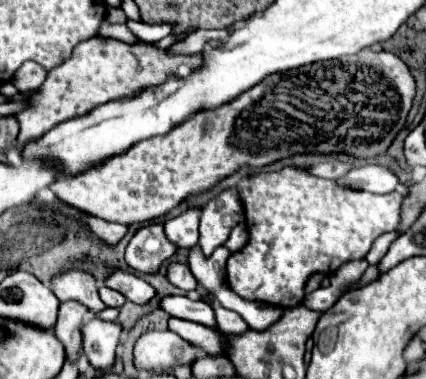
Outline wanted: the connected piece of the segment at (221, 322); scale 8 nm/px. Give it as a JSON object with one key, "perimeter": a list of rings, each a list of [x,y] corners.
{"perimeter":[[[218,306],[218,308],[214,308],[214,314],[216,314],[218,328],[226,334],[240,334],[240,332],[248,330],[248,324],[244,324],[242,316],[232,312],[232,310],[226,310],[226,308]]]}

